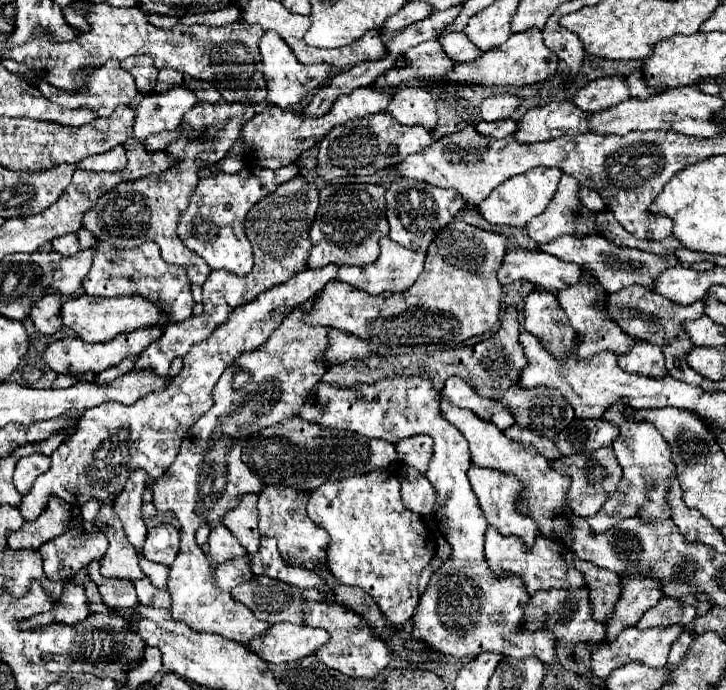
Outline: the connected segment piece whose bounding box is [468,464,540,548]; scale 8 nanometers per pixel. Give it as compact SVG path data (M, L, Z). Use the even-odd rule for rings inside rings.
M476 464L470 466L468 478L470 478L470 484L472 484L476 496L478 496L480 508L482 508L488 524L498 528L502 534L508 534L508 536L514 534L514 536L522 538L526 548L532 548L536 538L540 536L540 528L538 528L538 524L532 518L522 516L522 512L518 512L518 502L520 502L520 494L524 490L524 484L516 476L502 474L500 470L484 468L484 466L476 466Z

